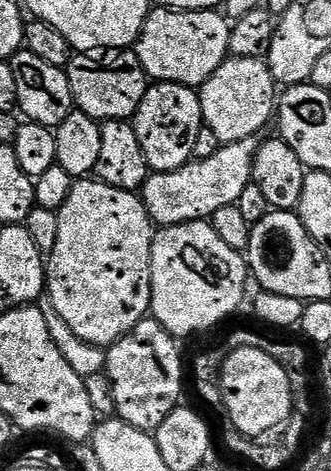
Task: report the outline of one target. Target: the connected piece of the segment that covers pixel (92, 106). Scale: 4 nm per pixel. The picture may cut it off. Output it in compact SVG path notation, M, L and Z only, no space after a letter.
M131 48L107 52L102 56L79 52L72 57L71 63L65 69L72 103L81 113L89 115L100 123L134 119L149 85L141 60Z

